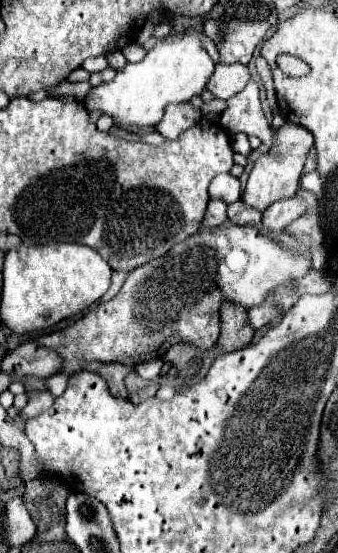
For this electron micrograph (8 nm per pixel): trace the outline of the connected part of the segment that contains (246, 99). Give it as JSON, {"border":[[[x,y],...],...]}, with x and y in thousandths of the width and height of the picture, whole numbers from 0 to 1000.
{"border":[[[740,143],[710,168],[669,183],[669,197],[657,201],[651,222],[669,241],[692,244],[716,237],[728,244],[757,244],[793,269],[805,269],[817,233],[787,219],[763,168],[763,154],[751,150],[751,143]]]}

